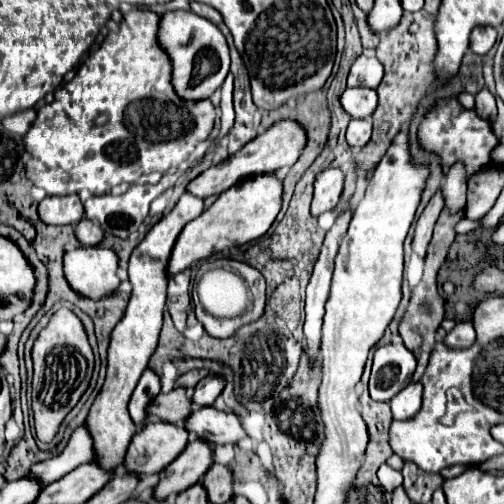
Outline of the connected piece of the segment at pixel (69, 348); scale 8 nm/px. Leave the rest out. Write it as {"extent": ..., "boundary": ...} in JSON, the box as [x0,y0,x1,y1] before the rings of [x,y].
{"extent":[32,308,94,442],"boundary":[[[60,308],[52,316],[50,324],[40,332],[32,348],[32,360],[34,360],[32,410],[36,412],[34,420],[36,436],[40,442],[52,442],[66,414],[76,406],[80,396],[86,392],[94,368],[94,354],[88,344],[84,324],[70,308]]]}

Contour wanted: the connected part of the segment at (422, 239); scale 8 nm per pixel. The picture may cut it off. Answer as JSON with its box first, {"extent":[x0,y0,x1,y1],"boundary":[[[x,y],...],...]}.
{"extent":[412,188,444,256],"boundary":[[[442,188],[432,196],[432,200],[428,202],[428,206],[424,208],[422,216],[418,218],[418,224],[416,224],[416,234],[414,234],[414,242],[412,242],[412,250],[418,252],[420,256],[426,254],[426,248],[428,248],[428,242],[432,238],[432,228],[438,220],[438,214],[440,210],[444,208],[444,196],[442,196]]]}

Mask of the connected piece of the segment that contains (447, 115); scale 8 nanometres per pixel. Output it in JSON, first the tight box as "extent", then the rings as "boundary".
{"extent":[418,100,498,176],"boundary":[[[442,100],[436,104],[436,108],[424,118],[418,130],[418,138],[422,146],[442,158],[444,172],[456,162],[462,160],[466,164],[468,176],[478,172],[480,168],[490,164],[490,150],[498,144],[490,122],[476,116],[474,110],[464,110],[458,100]]]}

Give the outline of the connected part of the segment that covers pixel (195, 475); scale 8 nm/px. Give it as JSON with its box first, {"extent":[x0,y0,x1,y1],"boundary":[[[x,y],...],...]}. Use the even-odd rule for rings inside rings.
{"extent":[154,440,212,500],"boundary":[[[204,440],[188,442],[182,454],[160,472],[160,482],[154,488],[154,498],[166,500],[168,496],[172,498],[182,490],[188,490],[190,486],[200,482],[200,478],[210,466],[212,466],[210,444]]]}

